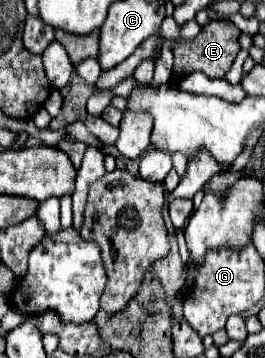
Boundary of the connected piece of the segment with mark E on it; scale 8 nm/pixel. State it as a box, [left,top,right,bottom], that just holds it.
[172,21,240,83]

